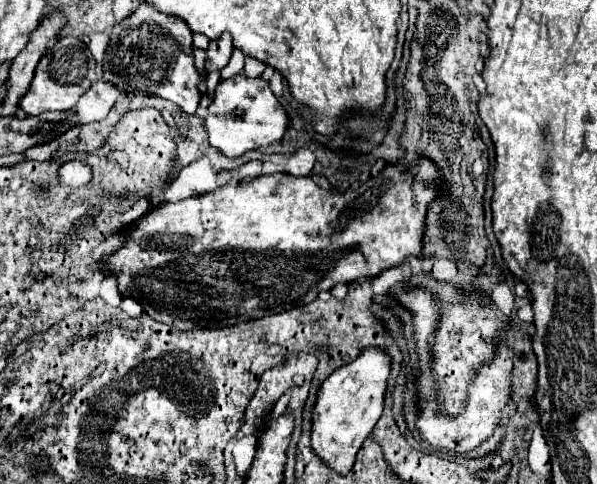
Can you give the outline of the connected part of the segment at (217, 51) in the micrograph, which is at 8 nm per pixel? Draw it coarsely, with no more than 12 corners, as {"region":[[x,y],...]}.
{"region":[[228,33],[210,41],[206,71],[224,69],[232,57],[234,43]]}

